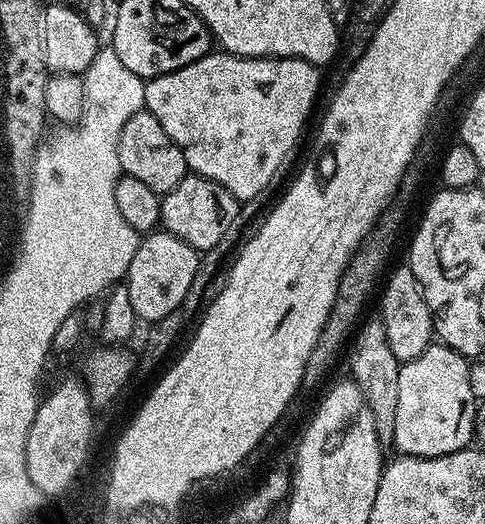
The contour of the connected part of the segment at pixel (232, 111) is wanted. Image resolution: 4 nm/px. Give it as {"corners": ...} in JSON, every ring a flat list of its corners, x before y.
{"corners":[[209,52,174,72,166,72,157,78,147,79,144,84,144,109,149,110,154,120,158,120,158,124,162,124,166,136,170,136,174,144,178,144,191,173,214,180,222,188,226,188,226,192,233,194,237,200,245,200,269,189,268,185,271,184,272,177,279,172,280,165,287,160,288,153,295,148,296,141,304,130,304,121,307,120,308,113,316,102,316,93,320,90,320,74,321,71,317,67,301,58,237,58,235,54,227,52]]}

